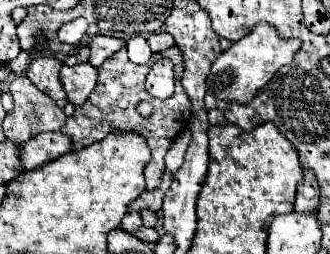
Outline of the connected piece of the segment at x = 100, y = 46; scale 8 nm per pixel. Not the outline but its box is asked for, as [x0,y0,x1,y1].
[89,35,125,67]

